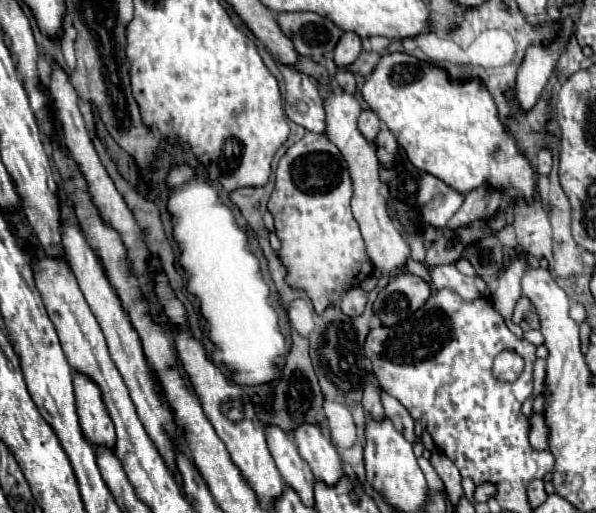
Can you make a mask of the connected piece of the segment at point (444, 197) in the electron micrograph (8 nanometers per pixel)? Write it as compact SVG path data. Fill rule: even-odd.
M424 176L420 180L418 190L418 208L422 208L422 216L426 216L426 224L444 228L448 220L456 214L456 210L464 202L464 194L446 186L440 178ZM430 200L434 206L430 206Z

